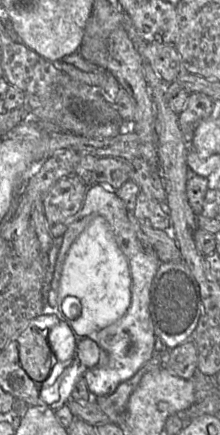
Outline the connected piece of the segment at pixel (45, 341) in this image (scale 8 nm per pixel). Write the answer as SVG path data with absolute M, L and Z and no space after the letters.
M37 328L28 330L19 338L21 365L34 381L43 382L51 373L53 368L52 343L55 344L50 331L45 337Z

